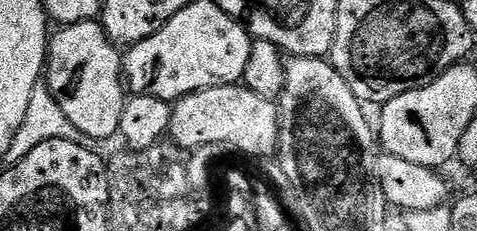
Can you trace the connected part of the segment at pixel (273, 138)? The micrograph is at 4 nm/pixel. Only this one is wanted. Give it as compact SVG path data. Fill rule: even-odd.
M224 84L218 88L203 88L181 97L172 107L169 136L183 150L203 144L224 142L236 153L241 152L258 160L272 157L280 145L280 109L270 98L255 94L241 84Z

